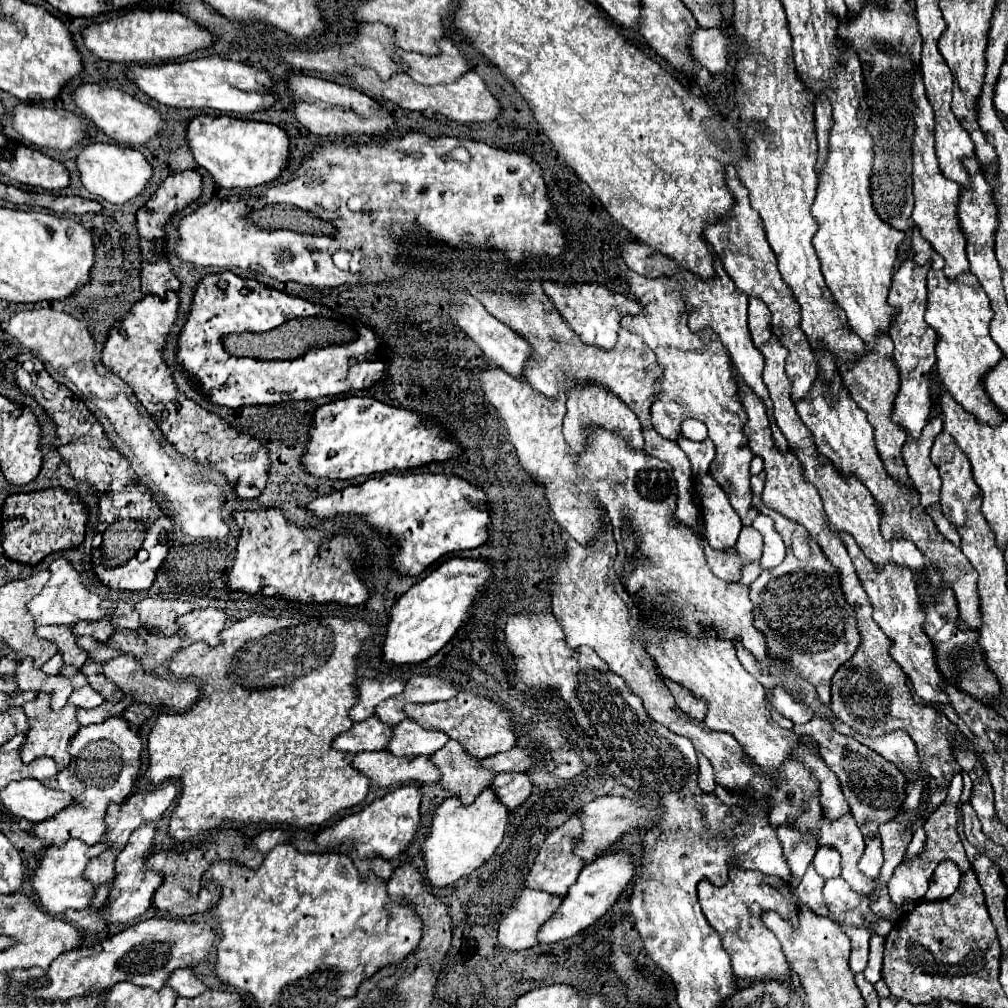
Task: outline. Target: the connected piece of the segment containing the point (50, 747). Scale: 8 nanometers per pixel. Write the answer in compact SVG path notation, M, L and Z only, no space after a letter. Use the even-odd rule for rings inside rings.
M37 694L35 700L23 704L23 710L27 712L27 718L31 720L31 728L25 734L27 742L25 742L23 750L21 750L21 760L25 764L29 764L31 760L35 760L39 756L49 756L49 758L53 758L57 762L57 766L61 770L61 768L65 768L69 764L67 746L69 746L71 738L75 736L75 732L79 730L79 720L77 720L77 710L79 708L67 704L61 710L51 710L49 700L51 700L51 694Z

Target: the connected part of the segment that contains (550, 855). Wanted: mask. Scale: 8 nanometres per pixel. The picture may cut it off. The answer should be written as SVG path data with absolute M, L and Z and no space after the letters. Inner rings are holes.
M573 814L563 826L555 828L555 830L547 836L547 840L541 844L541 850L539 850L539 854L537 854L537 858L535 858L535 864L533 864L533 868L531 868L531 872L529 872L529 876L527 876L527 886L529 886L529 888L537 888L537 890L543 890L543 892L561 896L561 898L567 894L569 886L577 880L579 872L581 872L583 866L585 866L585 862L573 852L575 844L577 844L579 838L581 838L581 828L583 828L583 824L581 824L579 814Z

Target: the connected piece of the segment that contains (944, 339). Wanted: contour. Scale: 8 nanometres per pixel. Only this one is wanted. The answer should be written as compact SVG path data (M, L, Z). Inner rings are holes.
M917 228L913 230L911 248L915 250L915 262L920 266L930 259L933 262L927 276L929 300L927 300L925 320L939 334L937 372L943 380L943 386L967 412L973 412L979 422L997 426L997 422L1003 422L1005 416L991 402L991 396L985 392L985 386L983 386L985 374L989 374L989 370L997 366L999 360L1003 358L1003 352L999 350L999 346L993 342L989 334L989 324L993 316L989 298L985 290L979 286L979 280L971 272L957 276L953 282L947 282L947 278L943 276L943 258L924 238L921 238Z

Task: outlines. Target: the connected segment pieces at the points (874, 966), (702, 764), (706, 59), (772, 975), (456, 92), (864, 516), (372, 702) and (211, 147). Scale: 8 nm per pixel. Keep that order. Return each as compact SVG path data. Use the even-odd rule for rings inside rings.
M873 934L871 936L871 950L869 950L869 964L863 972L871 984L881 980L881 966L883 966L881 956L883 956L883 938Z
M699 758L699 788L705 794L711 794L715 790L713 770L711 770L711 762L707 762L707 758Z
M699 28L689 42L693 56L713 74L723 74L729 64L729 40L721 28Z
M731 868L729 882L721 888L703 880L697 886L699 904L707 922L721 934L723 948L731 956L733 972L739 978L751 980L789 980L791 968L781 952L781 946L771 930L761 920L763 912L777 912L783 920L789 920L793 928L799 928L799 908L795 894L787 882L775 876L767 876L755 870Z
M353 68L351 70L351 78L355 80L357 86L361 86L367 92L379 94L385 100L391 100L393 104L405 108L405 110L415 110L415 112L423 112L423 110L433 110L443 114L445 118L453 120L453 122L461 122L461 124L473 124L473 122L491 122L495 118L499 118L499 110L503 110L499 106L499 100L491 94L491 90L487 90L487 84L483 82L483 78L477 72L467 72L463 78L459 78L453 84L439 84L439 86L423 86L419 82L413 82L411 76L407 74L397 74L391 80L383 82L375 70L365 70L365 68Z
M749 298L749 332L753 338L755 348L765 356L765 370L763 370L763 380L769 388L771 400L773 400L773 410L775 410L775 420L777 426L781 428L781 432L785 434L787 442L789 442L789 450L799 458L801 466L803 466L803 476L805 482L813 484L823 500L825 512L829 516L829 522L833 524L835 530L839 532L849 532L857 544L861 546L861 550L865 552L865 556L877 566L877 570L883 570L883 566L887 562L895 562L897 566L907 566L913 574L915 574L915 582L925 582L927 584L927 574L925 574L925 556L917 550L917 546L911 540L883 540L881 532L879 532L879 508L873 500L873 496L869 494L869 490L857 480L857 478L841 478L839 472L833 470L831 460L823 458L815 444L813 444L813 436L811 432L803 426L795 404L791 402L791 382L785 374L785 358L787 358L787 350L781 346L781 342L777 340L777 336L771 332L771 316L769 310L765 308L765 304L759 298Z
M389 676L385 678L365 678L359 686L359 702L351 708L349 716L353 722L361 722L369 716L375 714L375 708L379 702L397 696L405 690L407 680L391 680Z
M197 116L191 120L187 140L193 150L195 162L203 166L213 180L223 188L255 188L279 178L291 158L291 142L283 128L249 122L231 116Z

